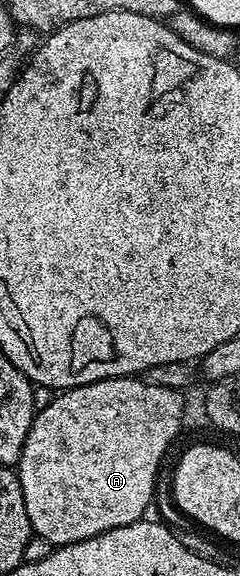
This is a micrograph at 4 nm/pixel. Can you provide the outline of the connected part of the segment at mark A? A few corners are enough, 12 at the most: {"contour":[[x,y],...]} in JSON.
{"contour":[[59,391],[16,465],[61,546],[143,519],[182,392]]}

